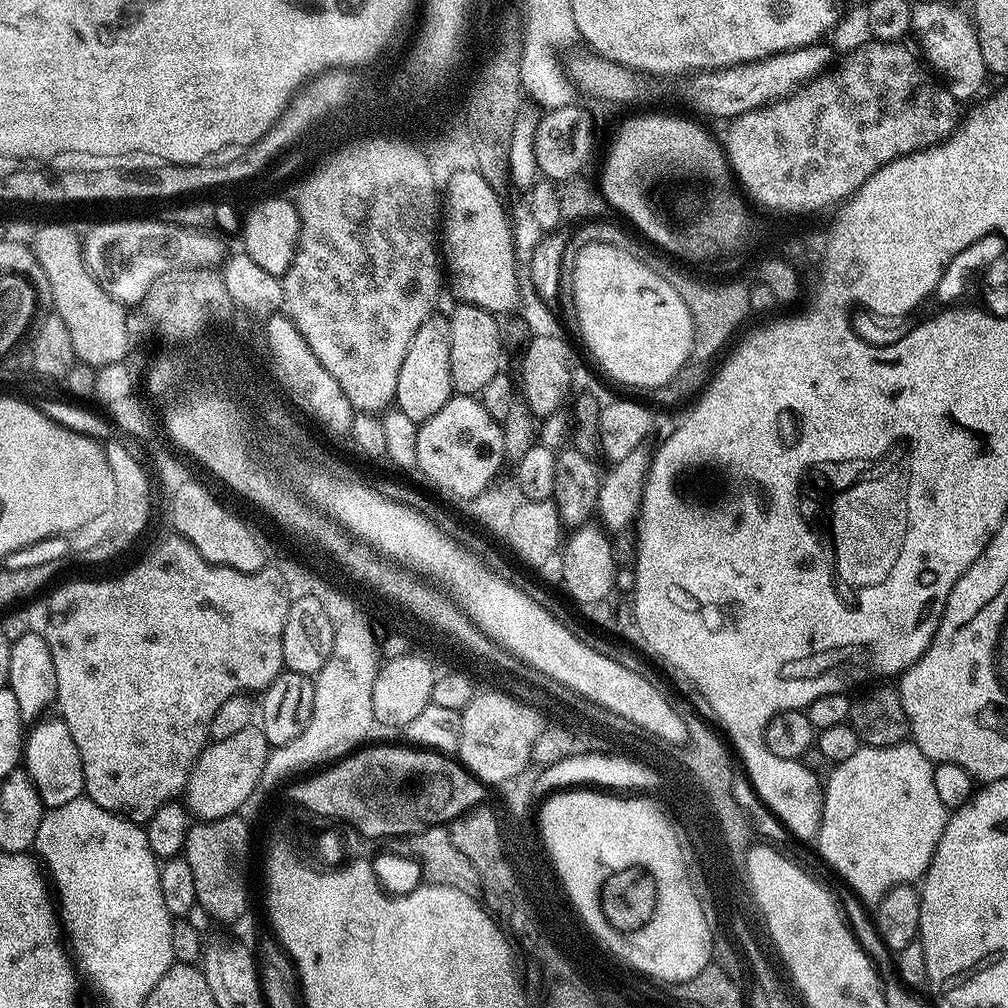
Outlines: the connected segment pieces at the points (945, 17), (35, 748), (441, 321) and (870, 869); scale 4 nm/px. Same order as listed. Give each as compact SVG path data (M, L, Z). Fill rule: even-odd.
M922 2L913 7L912 26L915 35L919 35L923 59L945 80L944 85L952 96L959 102L974 97L981 90L985 78L988 78L988 71L971 19L942 2Z
M41 718L27 729L22 757L23 767L34 782L45 809L66 806L66 802L74 802L74 798L85 795L82 758L78 754L78 746L74 746L74 738L70 738L70 730L64 720L48 719Z
M433 314L418 326L418 334L410 338L410 350L406 350L406 358L402 358L402 370L398 370L394 404L416 425L423 424L426 418L434 418L454 395L450 382L450 322L447 315L440 315Z
M911 742L881 748L862 746L858 754L831 771L823 785L824 809L814 844L820 847L821 858L848 883L845 885L857 898L875 906L894 886L915 885L923 877L948 825L950 809L942 806L942 798L938 798L932 761Z

